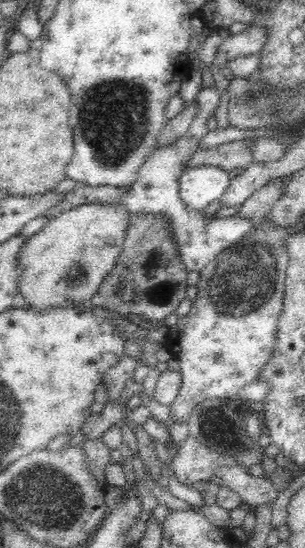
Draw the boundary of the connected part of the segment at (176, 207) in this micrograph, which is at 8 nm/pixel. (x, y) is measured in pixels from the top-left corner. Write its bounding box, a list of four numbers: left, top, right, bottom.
[116,86,253,271]

